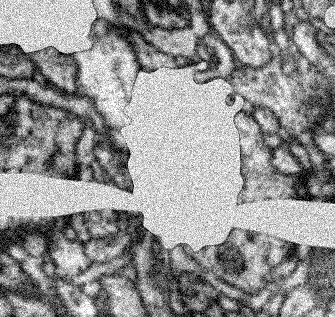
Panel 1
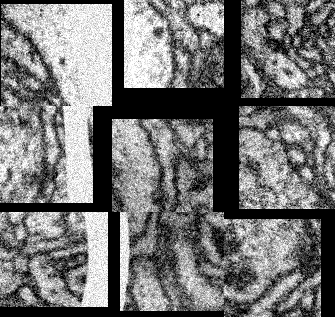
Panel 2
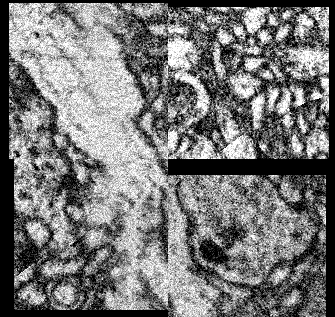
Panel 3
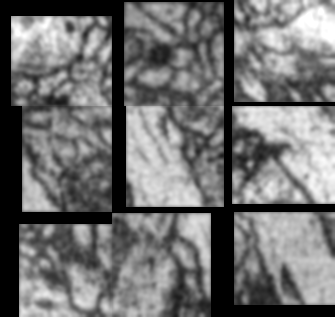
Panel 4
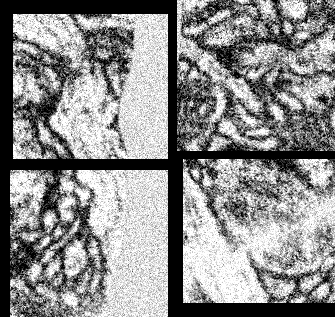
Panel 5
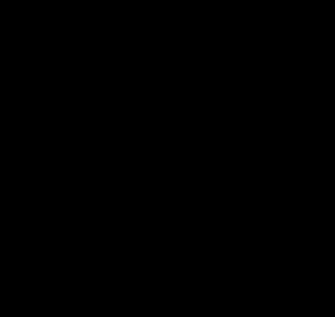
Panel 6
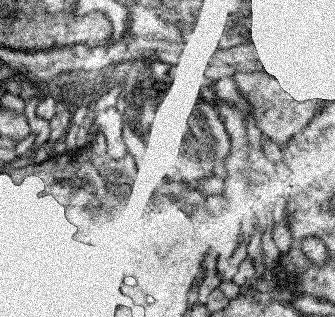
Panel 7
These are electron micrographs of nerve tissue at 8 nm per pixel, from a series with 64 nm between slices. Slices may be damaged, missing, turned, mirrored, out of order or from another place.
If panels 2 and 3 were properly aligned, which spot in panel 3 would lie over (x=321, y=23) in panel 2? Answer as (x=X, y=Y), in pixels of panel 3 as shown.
(x=283, y=27)

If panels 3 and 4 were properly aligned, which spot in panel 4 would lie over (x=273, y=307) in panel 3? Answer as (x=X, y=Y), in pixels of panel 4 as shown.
(x=49, y=95)

